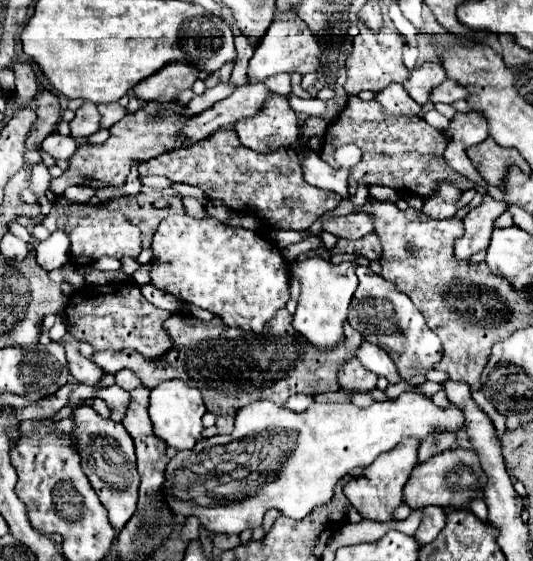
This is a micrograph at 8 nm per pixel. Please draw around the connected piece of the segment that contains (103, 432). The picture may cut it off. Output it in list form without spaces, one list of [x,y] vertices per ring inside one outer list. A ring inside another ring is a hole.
[[[88,406],[76,408],[74,420],[76,420],[76,428],[72,430],[72,434],[76,436],[76,446],[78,446],[78,452],[82,458],[84,474],[88,476],[94,492],[98,494],[100,502],[108,510],[110,524],[118,532],[132,518],[132,514],[136,510],[136,502],[138,502],[140,476],[136,472],[134,442],[120,422],[100,418],[94,412],[94,408],[88,408]]]

